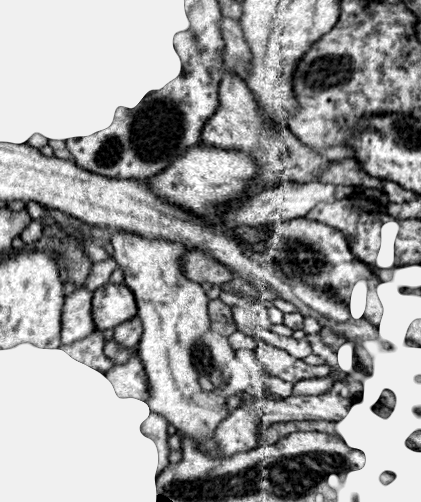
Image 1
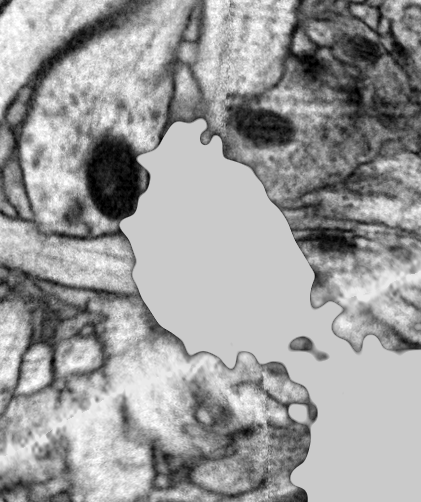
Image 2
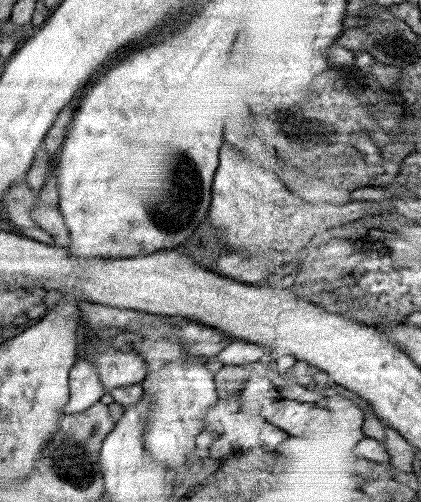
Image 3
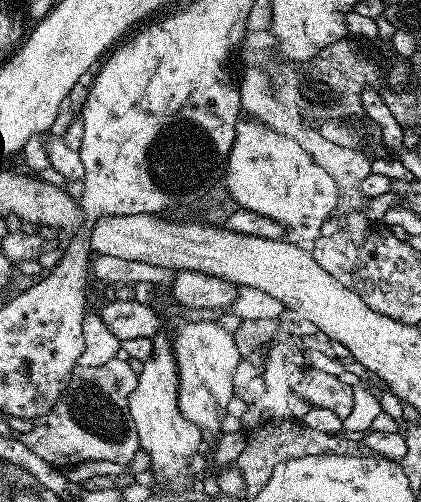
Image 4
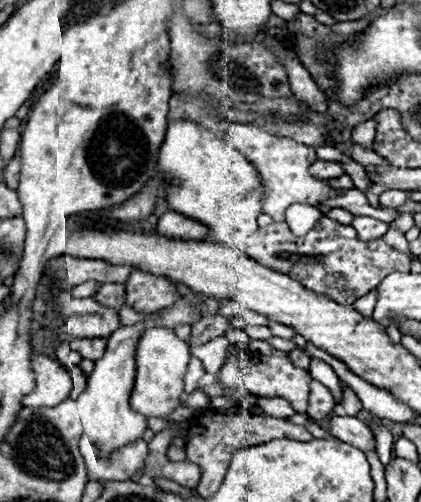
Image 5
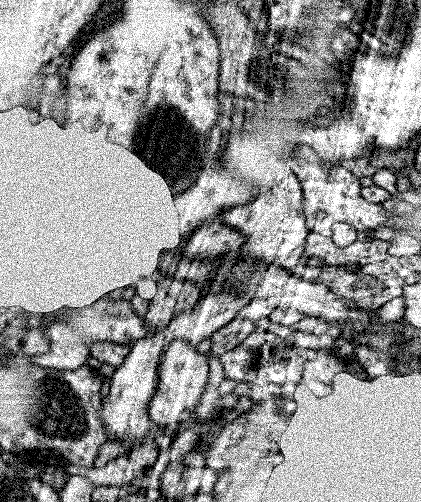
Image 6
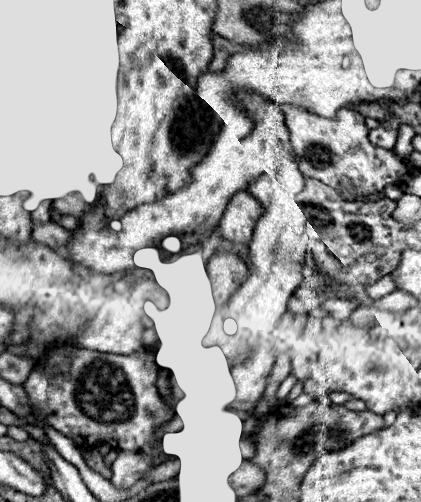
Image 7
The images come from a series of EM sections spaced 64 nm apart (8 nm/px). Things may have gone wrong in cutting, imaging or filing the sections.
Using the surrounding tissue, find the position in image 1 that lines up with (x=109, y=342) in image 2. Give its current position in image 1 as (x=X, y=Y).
(x=140, y=286)

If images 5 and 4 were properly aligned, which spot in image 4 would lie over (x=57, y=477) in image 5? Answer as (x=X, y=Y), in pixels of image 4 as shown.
(x=110, y=436)

